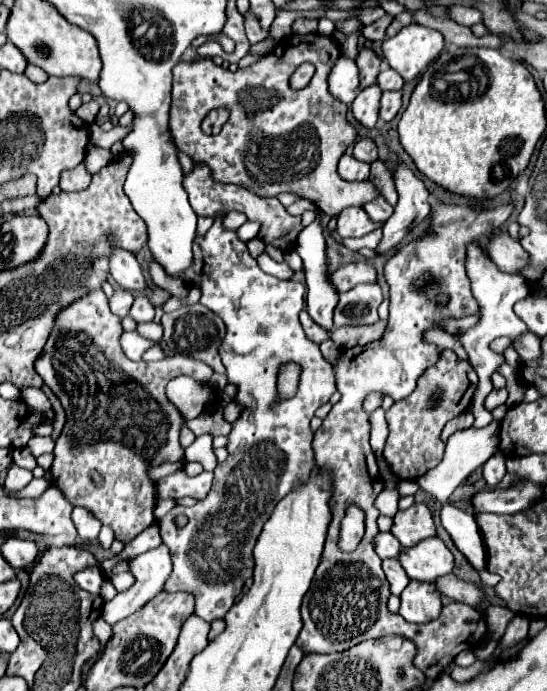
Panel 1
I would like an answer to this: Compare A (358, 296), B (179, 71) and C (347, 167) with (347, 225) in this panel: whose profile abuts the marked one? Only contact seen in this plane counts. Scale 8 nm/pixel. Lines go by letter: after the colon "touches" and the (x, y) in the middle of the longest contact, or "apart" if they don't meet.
A: apart
B: touches (349, 206)
C: apart

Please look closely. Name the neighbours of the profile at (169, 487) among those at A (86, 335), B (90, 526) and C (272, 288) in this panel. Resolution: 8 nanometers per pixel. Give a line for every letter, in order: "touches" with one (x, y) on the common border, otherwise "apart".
A: touches (155, 490)
B: apart
C: touches (211, 488)

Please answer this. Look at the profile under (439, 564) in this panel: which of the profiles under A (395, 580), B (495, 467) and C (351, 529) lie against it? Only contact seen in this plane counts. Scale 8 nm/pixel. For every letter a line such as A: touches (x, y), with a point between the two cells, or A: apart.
A: touches (403, 569)
B: apart
C: apart

